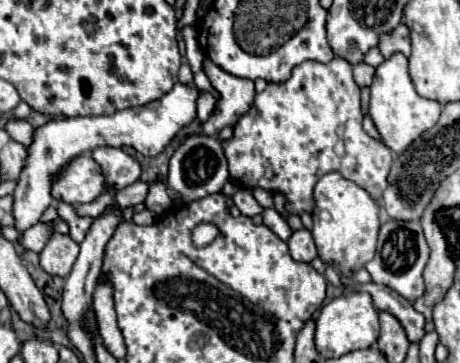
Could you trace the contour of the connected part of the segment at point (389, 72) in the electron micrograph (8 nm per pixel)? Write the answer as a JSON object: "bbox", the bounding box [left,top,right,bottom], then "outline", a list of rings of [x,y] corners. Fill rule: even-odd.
{"bbox":[369,52,441,154],"outline":[[[395,52],[391,58],[387,58],[383,64],[377,66],[373,84],[371,84],[371,104],[369,114],[385,142],[391,150],[401,154],[413,140],[417,140],[429,126],[435,126],[437,118],[441,116],[441,104],[435,100],[427,100],[417,94],[409,70],[407,70],[407,58],[401,52]]]}

